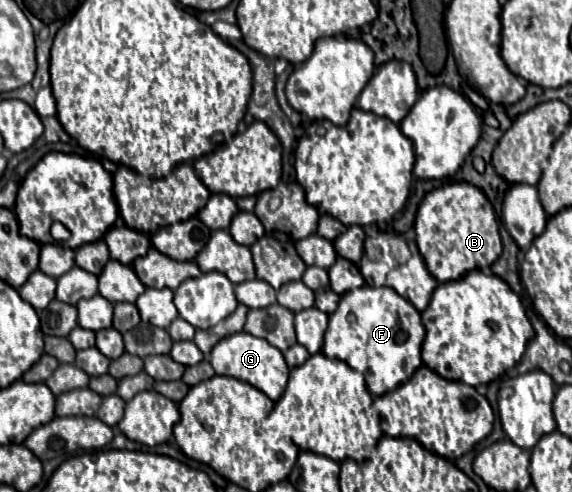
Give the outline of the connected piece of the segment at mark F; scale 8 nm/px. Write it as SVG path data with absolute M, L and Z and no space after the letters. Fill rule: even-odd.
M358 287L342 295L340 305L330 313L330 323L324 335L322 353L330 359L340 359L364 375L372 395L384 395L400 383L406 383L422 365L420 349L424 341L421 313L390 287Z

